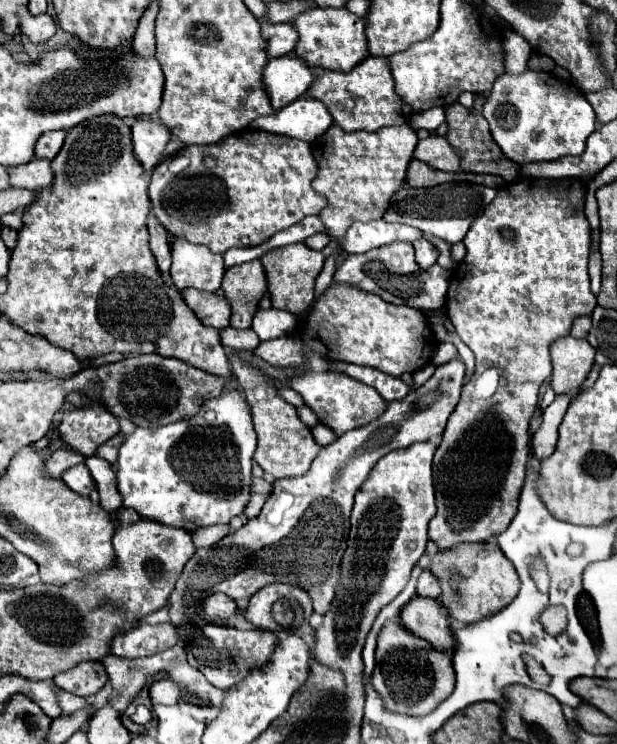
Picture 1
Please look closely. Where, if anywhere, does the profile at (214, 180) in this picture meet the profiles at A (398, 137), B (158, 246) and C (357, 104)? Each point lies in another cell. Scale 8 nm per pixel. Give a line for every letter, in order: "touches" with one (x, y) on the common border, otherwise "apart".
A: touches (314, 177)
B: touches (159, 222)
C: apart

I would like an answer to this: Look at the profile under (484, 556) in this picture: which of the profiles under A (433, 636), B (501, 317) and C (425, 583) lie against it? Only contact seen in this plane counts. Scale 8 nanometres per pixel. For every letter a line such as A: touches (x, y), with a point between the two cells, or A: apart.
A: touches (445, 609)
B: touches (465, 542)
C: touches (436, 580)

